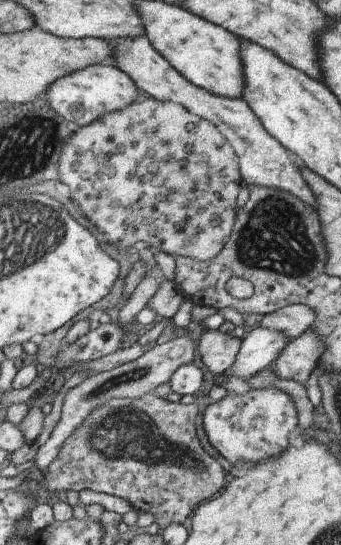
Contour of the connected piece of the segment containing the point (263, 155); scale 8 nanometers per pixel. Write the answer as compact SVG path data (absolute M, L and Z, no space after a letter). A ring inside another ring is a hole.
M145 35L117 37L107 42L114 49L111 64L128 74L139 92L150 94L161 102L171 101L184 106L191 113L212 122L219 129L236 152L244 184L286 190L314 208L316 197L301 176L296 164L297 159L273 135L270 135L268 130L265 130L262 122L242 98L219 96L195 86L181 76L171 63L151 46Z

